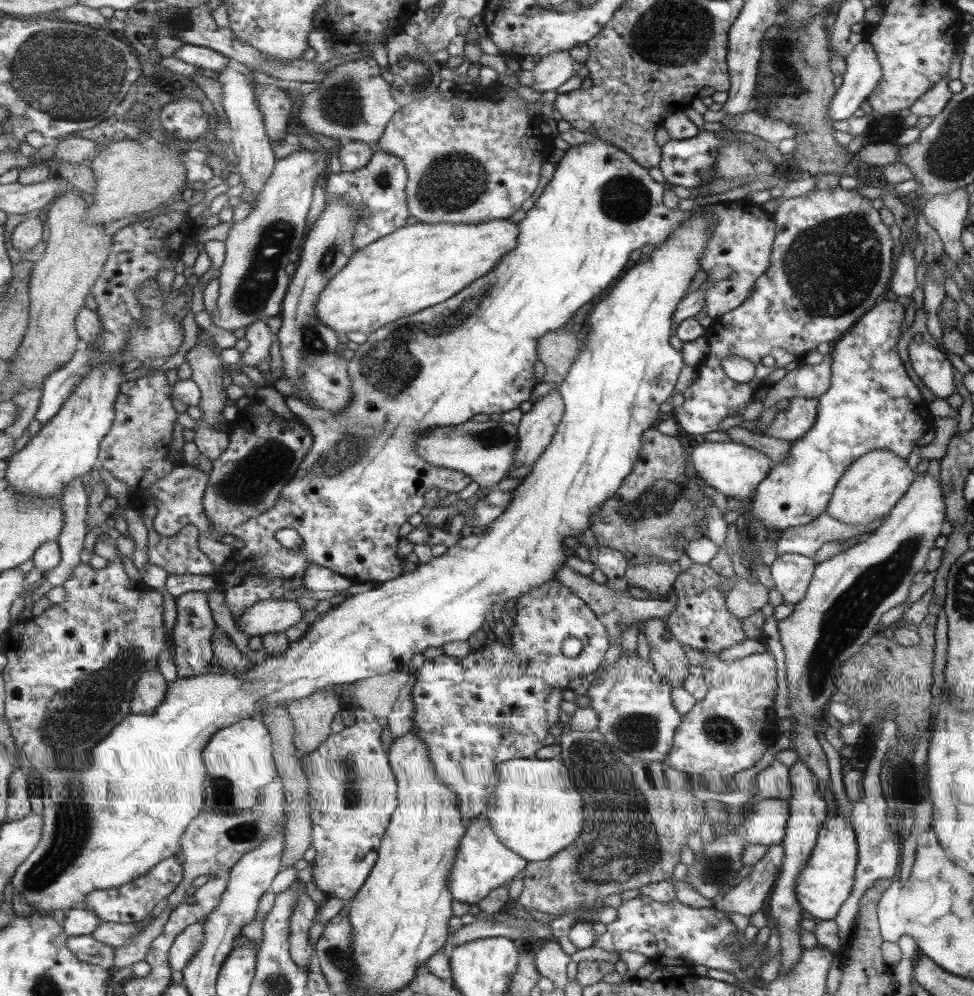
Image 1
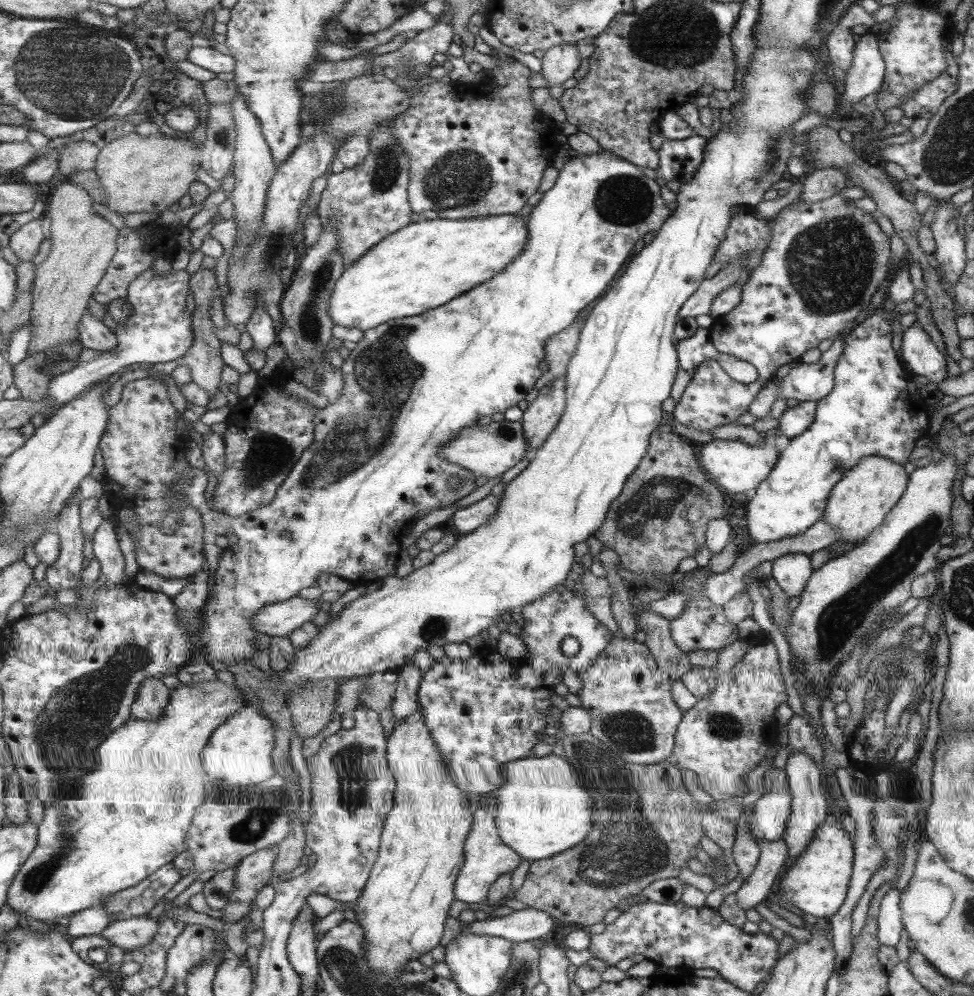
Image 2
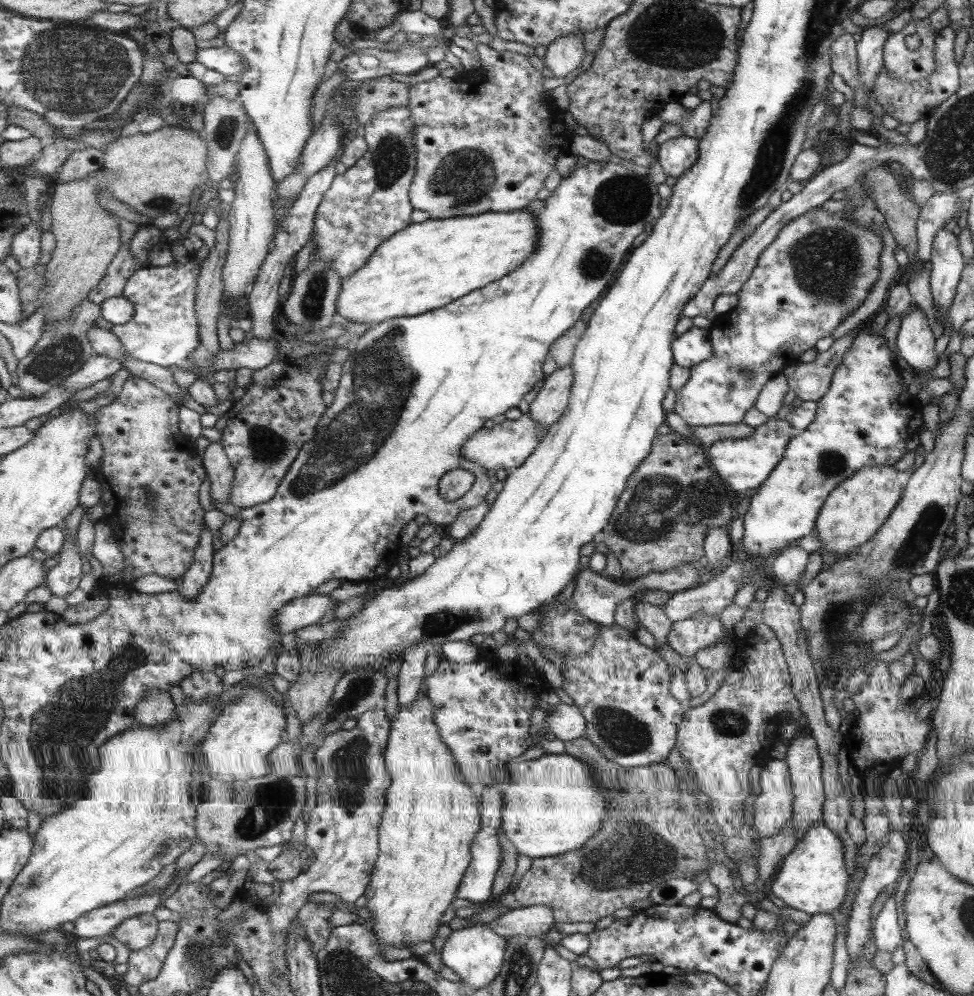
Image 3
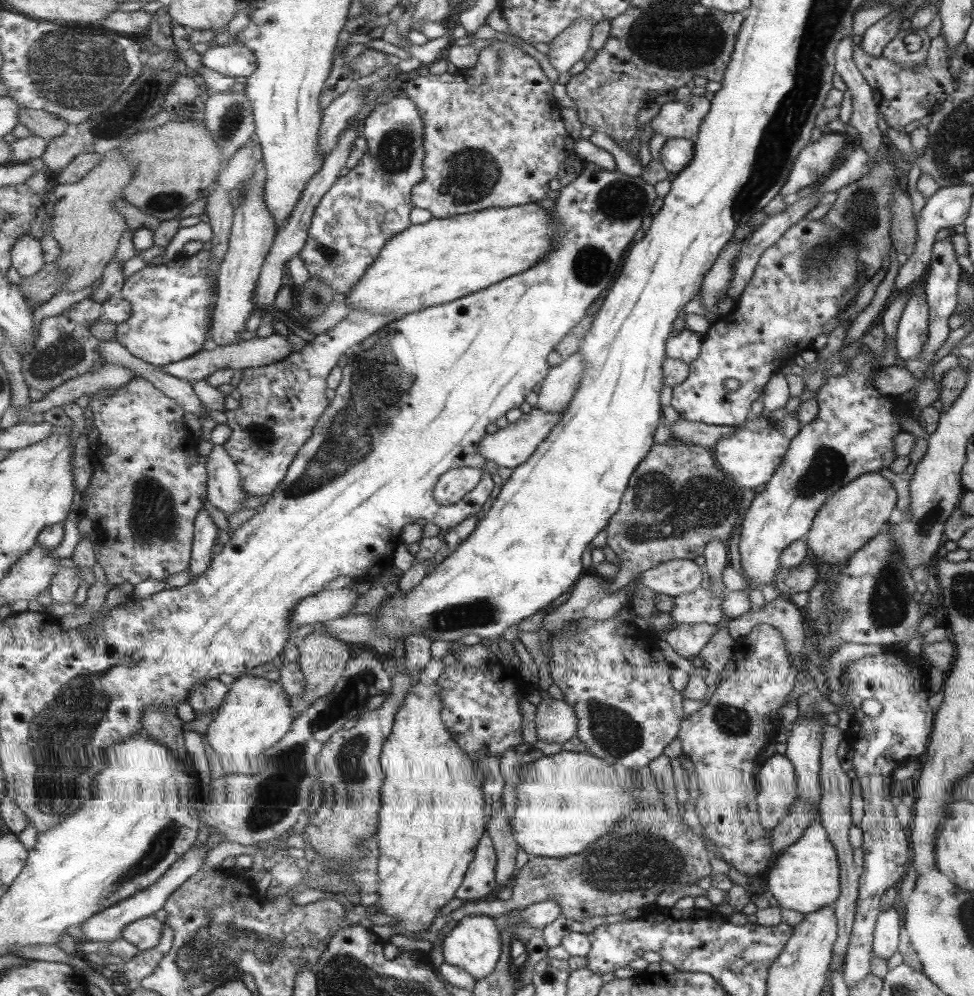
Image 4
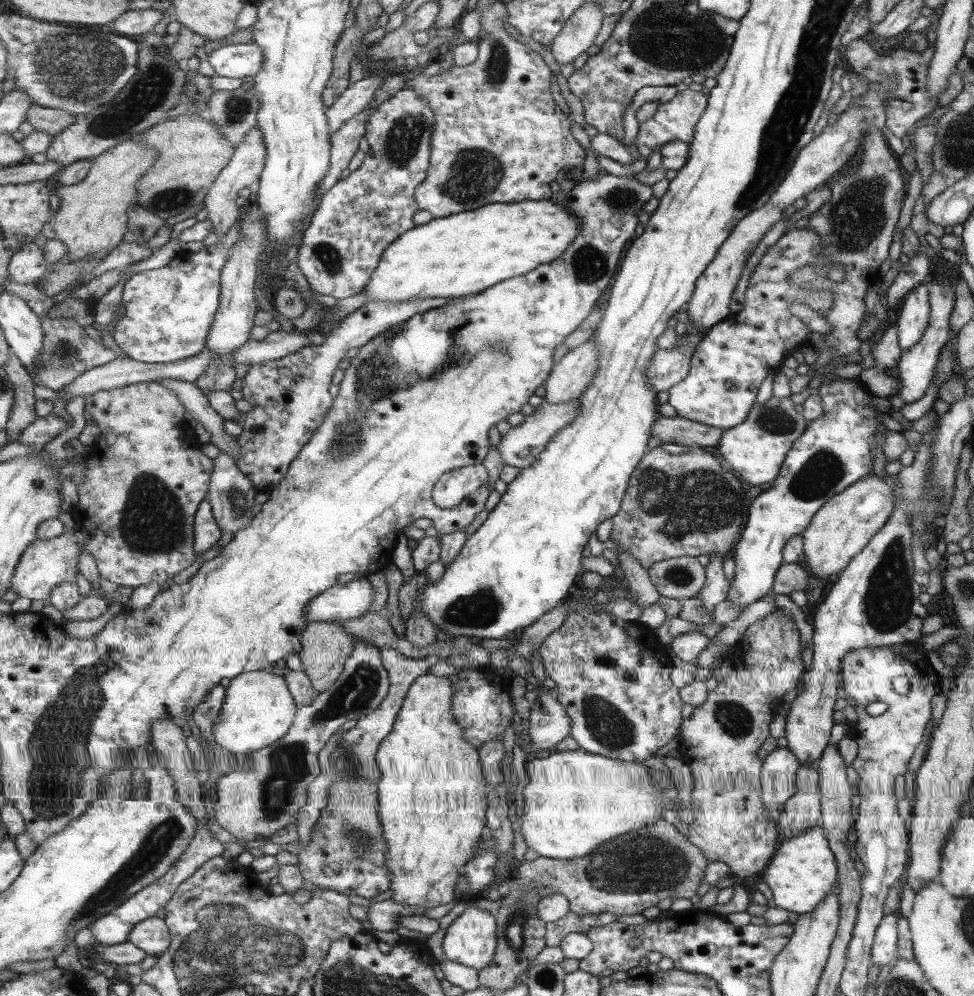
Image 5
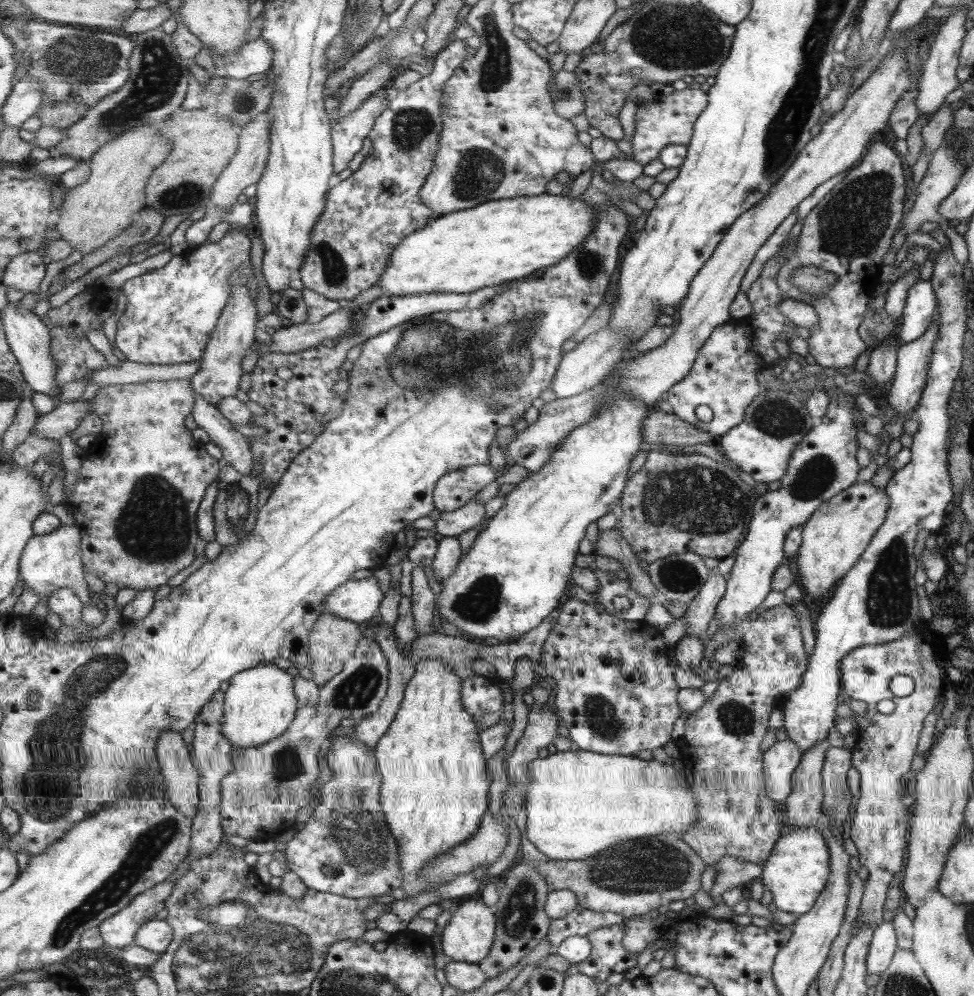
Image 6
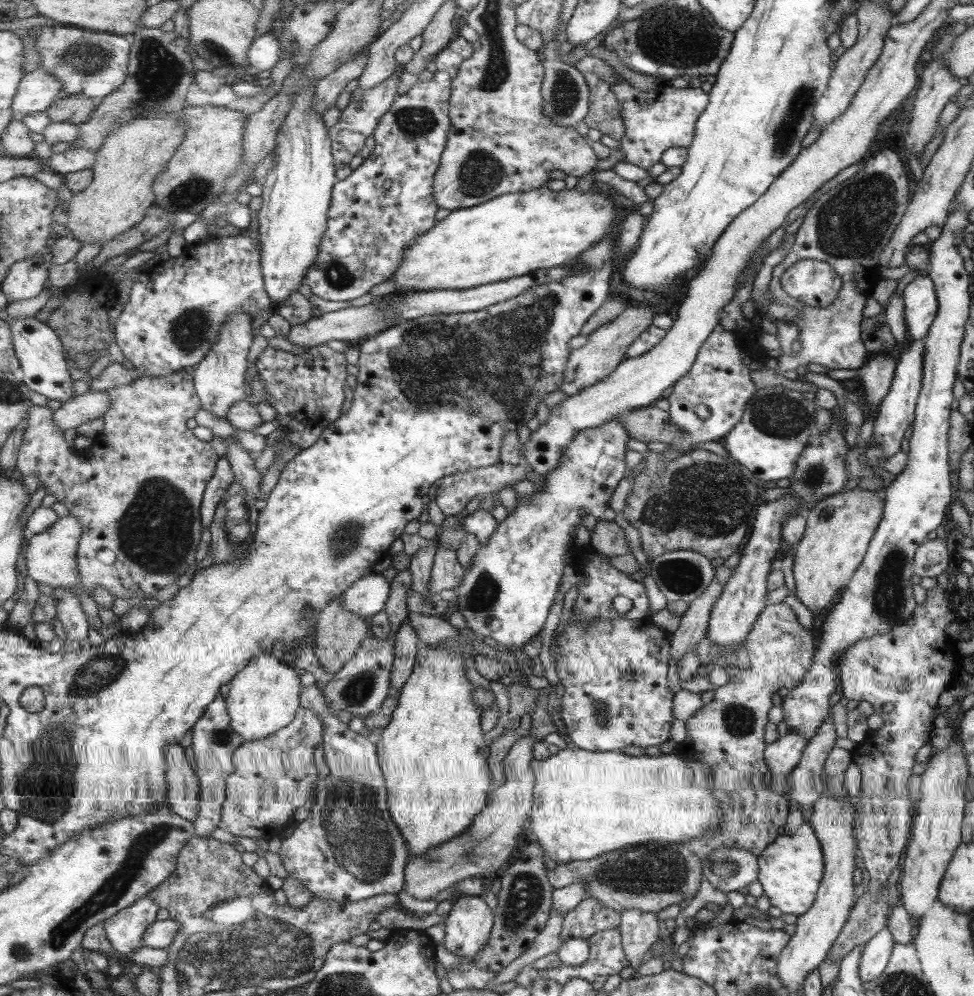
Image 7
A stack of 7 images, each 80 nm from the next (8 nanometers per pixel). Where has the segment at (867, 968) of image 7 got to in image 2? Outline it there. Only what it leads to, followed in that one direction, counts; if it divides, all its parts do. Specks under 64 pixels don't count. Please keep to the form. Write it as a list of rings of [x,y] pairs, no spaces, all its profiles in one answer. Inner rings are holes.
[[[895,888],[889,890],[880,903],[877,922],[877,939],[880,940],[880,945],[894,948],[899,942],[902,926],[900,897]]]

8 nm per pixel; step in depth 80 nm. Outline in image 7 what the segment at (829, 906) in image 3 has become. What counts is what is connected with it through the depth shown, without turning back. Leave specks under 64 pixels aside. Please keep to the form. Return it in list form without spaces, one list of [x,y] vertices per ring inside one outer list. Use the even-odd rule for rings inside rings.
[[[795,801],[791,802],[783,825],[784,833],[756,856],[757,882],[771,906],[778,908],[782,915],[799,917],[808,913],[823,878],[822,852],[812,826],[805,820]]]

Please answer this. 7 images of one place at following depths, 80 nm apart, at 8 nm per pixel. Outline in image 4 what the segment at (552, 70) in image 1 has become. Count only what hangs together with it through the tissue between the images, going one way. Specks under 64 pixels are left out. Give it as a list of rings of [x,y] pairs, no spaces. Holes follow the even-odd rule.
[[[581,17],[549,42],[546,56],[555,71],[568,71],[583,57],[589,49],[588,42],[593,27],[594,22],[589,17]]]

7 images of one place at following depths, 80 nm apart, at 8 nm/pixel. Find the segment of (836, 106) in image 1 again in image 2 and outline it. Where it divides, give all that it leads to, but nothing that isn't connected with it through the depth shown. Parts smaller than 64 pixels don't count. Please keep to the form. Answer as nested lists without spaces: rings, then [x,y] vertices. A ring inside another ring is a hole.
[[[870,31],[860,35],[853,46],[853,61],[844,76],[837,112],[841,119],[853,114],[850,106],[871,92],[877,92],[884,77],[884,62],[877,50],[878,40]]]

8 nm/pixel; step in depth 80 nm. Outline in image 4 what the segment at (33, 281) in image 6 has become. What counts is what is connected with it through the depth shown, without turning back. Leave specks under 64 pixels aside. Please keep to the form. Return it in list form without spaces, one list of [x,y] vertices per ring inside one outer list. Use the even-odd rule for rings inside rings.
[[[32,235],[19,237],[15,248],[12,250],[12,266],[21,278],[29,278],[44,269],[45,258],[39,239]]]

